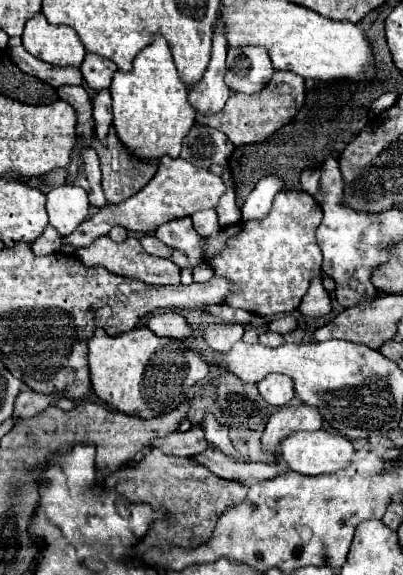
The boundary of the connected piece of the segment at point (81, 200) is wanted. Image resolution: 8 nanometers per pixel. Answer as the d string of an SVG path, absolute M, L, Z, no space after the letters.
M64 184L48 192L46 210L50 216L50 224L64 238L72 234L88 216L90 202L84 188Z

